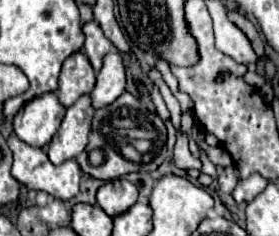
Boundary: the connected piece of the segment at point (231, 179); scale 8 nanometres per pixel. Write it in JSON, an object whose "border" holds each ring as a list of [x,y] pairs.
{"border":[[[225,167],[223,173],[219,175],[219,187],[223,193],[231,193],[235,189],[239,181],[239,173],[237,173],[237,167]]]}

